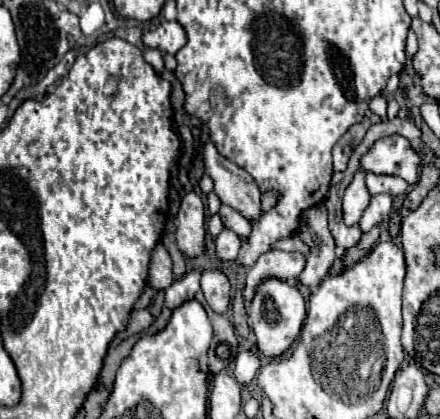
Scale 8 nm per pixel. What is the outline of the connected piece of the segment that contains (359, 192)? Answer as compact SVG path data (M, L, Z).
M360 168L352 182L348 184L346 192L344 192L344 204L342 204L342 216L344 216L344 222L348 226L354 226L360 222L362 218L362 212L366 210L366 206L370 204L370 194L366 190L366 184L364 184L364 176L366 172Z

